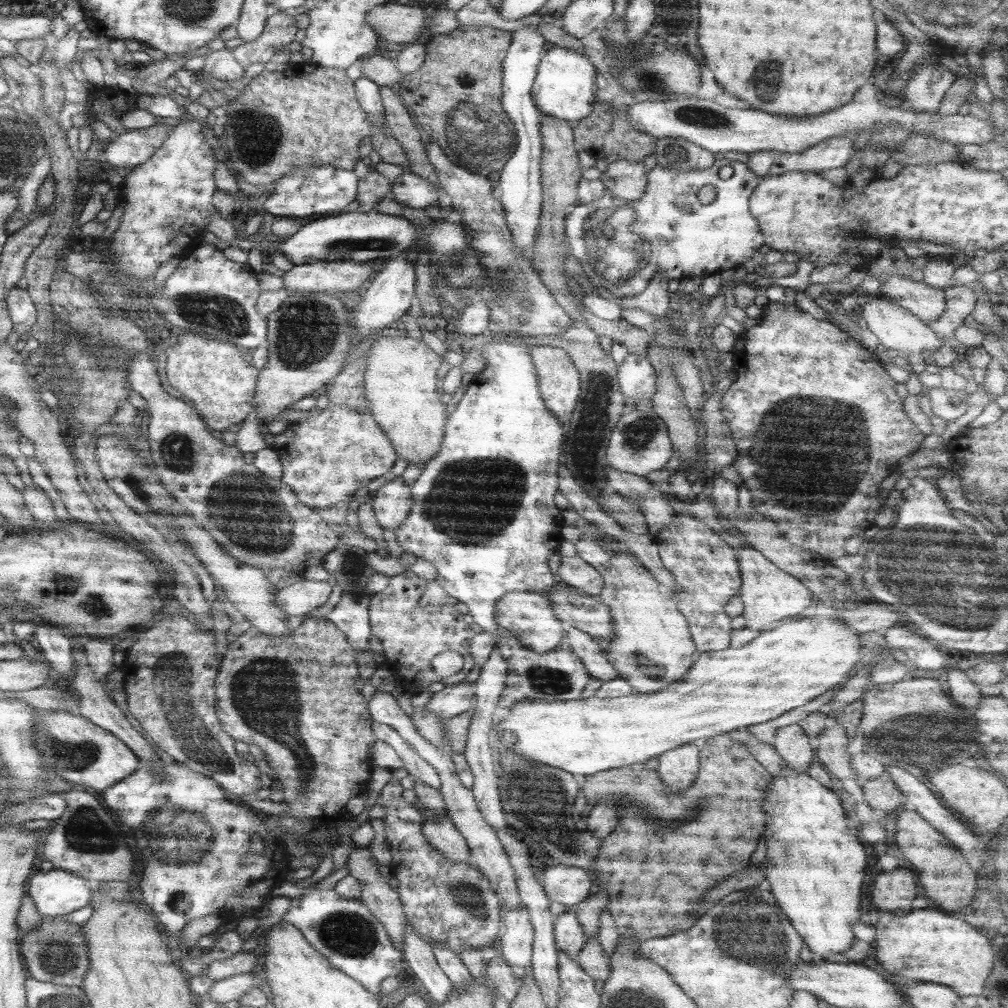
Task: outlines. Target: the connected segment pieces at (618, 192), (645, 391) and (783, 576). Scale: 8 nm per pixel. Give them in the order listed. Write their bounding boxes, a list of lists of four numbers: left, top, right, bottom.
[[601,159,647,201],[617,355,656,400],[736,542,815,634]]

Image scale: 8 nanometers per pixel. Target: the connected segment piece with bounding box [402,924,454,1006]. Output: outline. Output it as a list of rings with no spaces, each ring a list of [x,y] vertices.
[[[409,924],[405,928],[402,955],[405,970],[426,990],[436,1006],[453,993],[452,983],[438,967],[431,945],[420,938]]]

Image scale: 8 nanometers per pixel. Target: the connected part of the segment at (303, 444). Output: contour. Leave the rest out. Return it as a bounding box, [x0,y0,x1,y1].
[271,404,398,510]

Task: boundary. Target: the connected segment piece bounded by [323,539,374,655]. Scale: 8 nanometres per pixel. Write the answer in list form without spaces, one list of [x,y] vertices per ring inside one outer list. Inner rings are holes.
[[[340,539],[338,546],[325,555],[323,567],[329,572],[330,576],[334,576],[337,584],[343,588],[340,601],[334,607],[332,612],[328,612],[326,620],[330,621],[336,628],[342,630],[346,638],[352,646],[356,655],[369,649],[368,640],[371,637],[371,626],[369,623],[369,602],[374,594],[366,590],[368,581],[373,570],[366,564],[367,552],[362,547],[350,546],[342,544]]]

